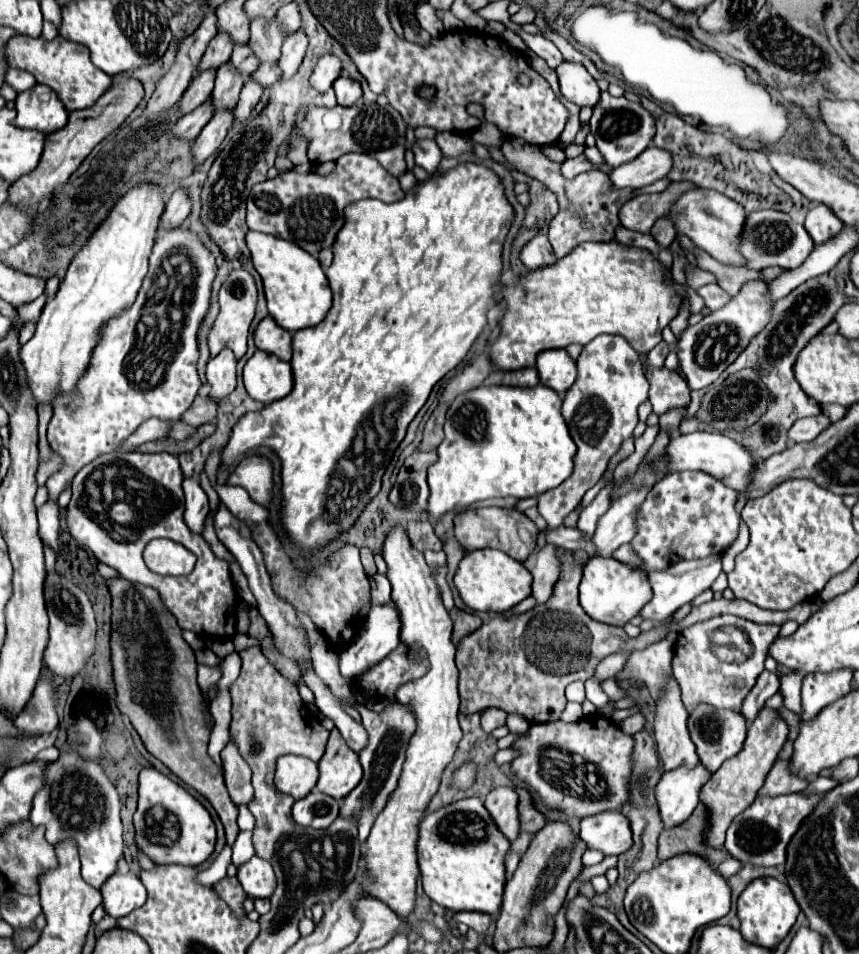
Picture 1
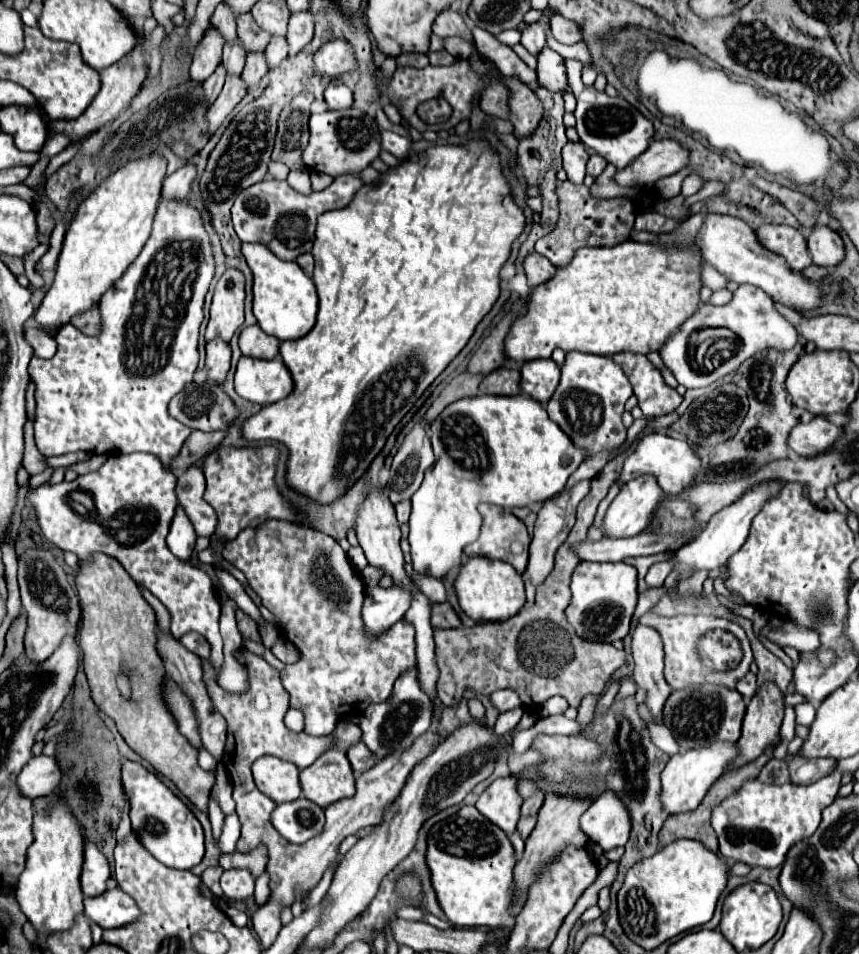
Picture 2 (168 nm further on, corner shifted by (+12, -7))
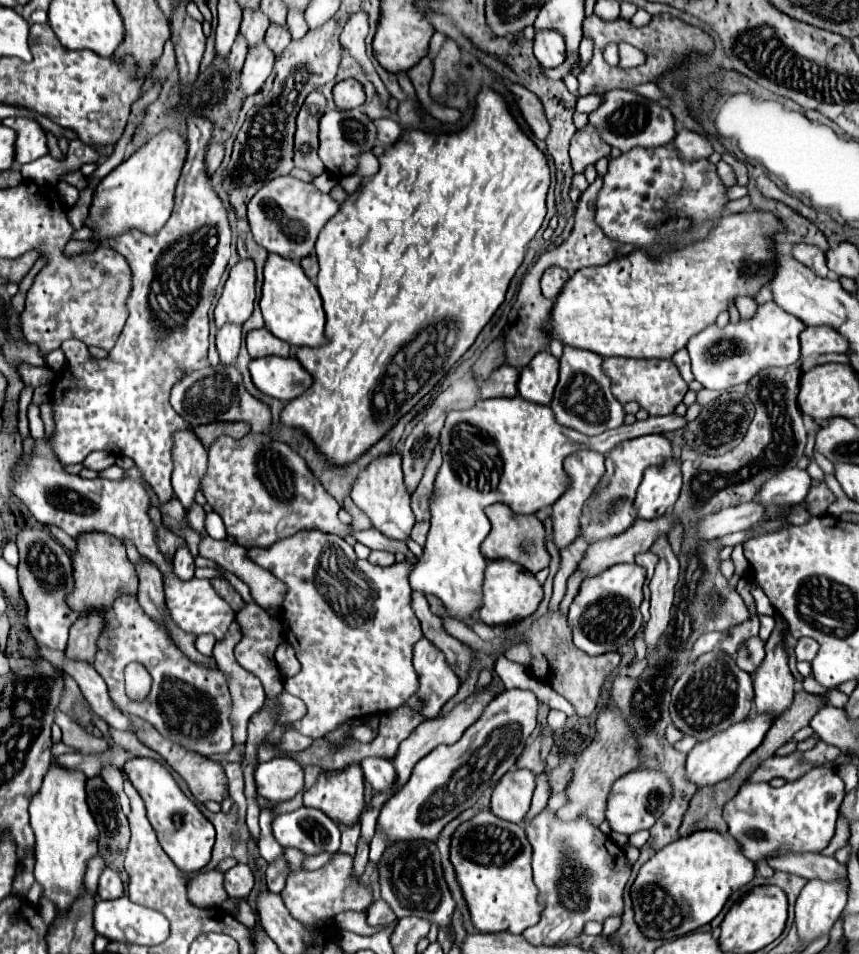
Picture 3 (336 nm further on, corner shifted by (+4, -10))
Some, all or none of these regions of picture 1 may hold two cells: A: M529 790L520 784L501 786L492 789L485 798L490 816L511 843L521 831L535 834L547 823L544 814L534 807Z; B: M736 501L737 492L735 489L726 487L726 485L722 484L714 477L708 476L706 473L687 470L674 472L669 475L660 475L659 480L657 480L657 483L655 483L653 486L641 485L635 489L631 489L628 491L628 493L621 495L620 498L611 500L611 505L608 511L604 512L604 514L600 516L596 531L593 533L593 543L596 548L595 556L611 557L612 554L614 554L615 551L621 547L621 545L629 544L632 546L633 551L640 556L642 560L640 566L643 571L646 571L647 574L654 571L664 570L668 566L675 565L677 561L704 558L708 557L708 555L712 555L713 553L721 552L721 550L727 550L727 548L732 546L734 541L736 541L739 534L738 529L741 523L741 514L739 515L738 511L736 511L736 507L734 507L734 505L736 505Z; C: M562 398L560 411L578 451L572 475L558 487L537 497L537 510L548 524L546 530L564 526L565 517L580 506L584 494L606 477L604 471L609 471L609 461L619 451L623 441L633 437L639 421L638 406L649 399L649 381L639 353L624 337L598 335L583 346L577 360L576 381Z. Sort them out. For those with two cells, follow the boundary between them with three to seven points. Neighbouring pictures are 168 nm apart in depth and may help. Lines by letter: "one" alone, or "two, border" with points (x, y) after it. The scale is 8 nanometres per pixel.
A: two, border (515, 785), (514, 788), (518, 796), (517, 808), (521, 830)
B: two, border (651, 486), (638, 509), (635, 518), (636, 530), (629, 543)
C: one

